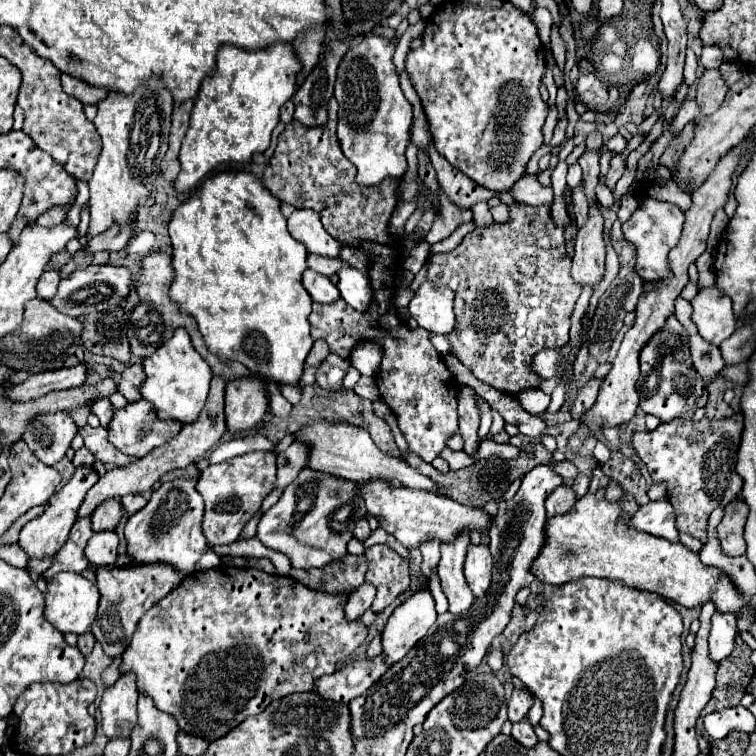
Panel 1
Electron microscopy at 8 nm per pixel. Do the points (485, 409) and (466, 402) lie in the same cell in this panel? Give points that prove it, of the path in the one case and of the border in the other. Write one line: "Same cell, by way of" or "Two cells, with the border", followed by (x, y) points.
Two cells, with the border (476, 395), (475, 400), (477, 402), (477, 408), (479, 409), (480, 414), (480, 427), (478, 435), (481, 441)

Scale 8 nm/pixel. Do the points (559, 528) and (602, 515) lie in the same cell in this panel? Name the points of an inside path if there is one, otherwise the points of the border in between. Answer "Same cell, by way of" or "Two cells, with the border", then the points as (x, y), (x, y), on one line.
Same cell, by way of (579, 519)

